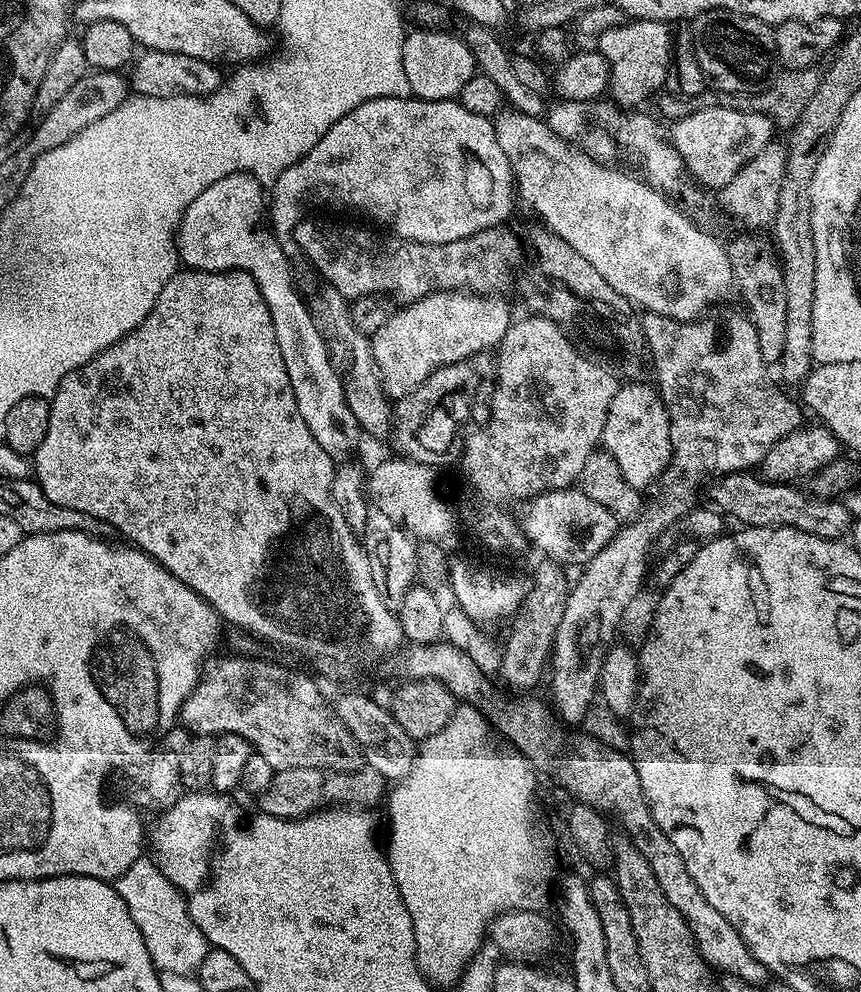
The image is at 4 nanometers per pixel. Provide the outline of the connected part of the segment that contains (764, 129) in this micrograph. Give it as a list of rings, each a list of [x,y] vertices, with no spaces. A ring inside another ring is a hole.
[[[731,106],[703,108],[686,118],[675,121],[670,128],[674,150],[688,168],[688,175],[697,184],[718,190],[746,166],[768,144],[773,143],[774,125],[770,117],[761,112],[743,112]],[[672,128],[672,132],[671,132]]]

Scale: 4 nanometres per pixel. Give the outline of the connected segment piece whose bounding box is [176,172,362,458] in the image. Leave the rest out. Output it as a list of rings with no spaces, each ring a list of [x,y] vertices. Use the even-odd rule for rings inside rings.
[[[248,172],[226,174],[226,178],[218,178],[218,182],[206,186],[202,194],[198,194],[194,202],[186,206],[184,217],[180,219],[180,226],[176,229],[176,252],[180,255],[181,265],[185,269],[197,272],[245,272],[250,274],[250,278],[254,278],[254,282],[258,282],[258,290],[262,290],[262,298],[266,298],[266,306],[274,322],[274,338],[282,350],[286,374],[290,374],[290,386],[294,390],[294,402],[298,402],[298,414],[302,414],[310,434],[318,438],[318,446],[322,446],[326,454],[334,458],[348,458],[362,439],[360,423],[358,418],[354,418],[354,414],[350,414],[350,406],[344,393],[344,381],[341,373],[336,373],[332,356],[328,353],[329,341],[316,317],[312,315],[307,299],[296,290],[292,266],[283,246],[280,245],[283,243],[272,231],[268,219],[268,206],[266,188],[259,178]]]

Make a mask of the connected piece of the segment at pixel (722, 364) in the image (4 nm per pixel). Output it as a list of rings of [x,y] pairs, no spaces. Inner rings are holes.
[[[644,312],[640,320],[640,330],[647,351],[648,348],[652,351],[652,364],[656,367],[654,384],[668,411],[672,461],[656,479],[650,492],[652,497],[647,497],[646,506],[641,508],[634,520],[617,527],[614,538],[610,538],[610,542],[583,565],[581,572],[584,573],[568,589],[566,610],[562,610],[562,622],[558,622],[558,630],[552,643],[550,671],[546,676],[548,692],[552,695],[551,707],[555,715],[568,726],[580,726],[592,699],[597,699],[605,651],[612,642],[610,640],[624,616],[624,611],[635,602],[644,580],[646,584],[652,539],[659,532],[666,531],[671,524],[678,523],[695,506],[696,491],[700,487],[704,488],[713,478],[728,473],[755,469],[775,443],[802,424],[801,405],[797,401],[796,405],[786,393],[779,392],[776,389],[777,381],[768,377],[770,368],[764,363],[762,350],[758,350],[758,334],[747,319],[736,320],[733,324],[724,324],[720,328],[712,314],[705,314],[695,320],[678,321],[669,316],[660,316],[657,312]]]

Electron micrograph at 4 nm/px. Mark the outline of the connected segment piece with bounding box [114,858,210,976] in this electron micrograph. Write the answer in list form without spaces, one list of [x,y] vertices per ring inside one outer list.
[[[155,859],[136,860],[130,870],[115,880],[114,887],[122,902],[126,902],[126,910],[130,910],[130,918],[134,918],[134,926],[138,926],[157,969],[160,972],[172,970],[174,974],[186,976],[199,973],[202,958],[206,958],[210,951],[209,942],[188,916],[188,901],[169,882],[166,874],[162,874]]]

